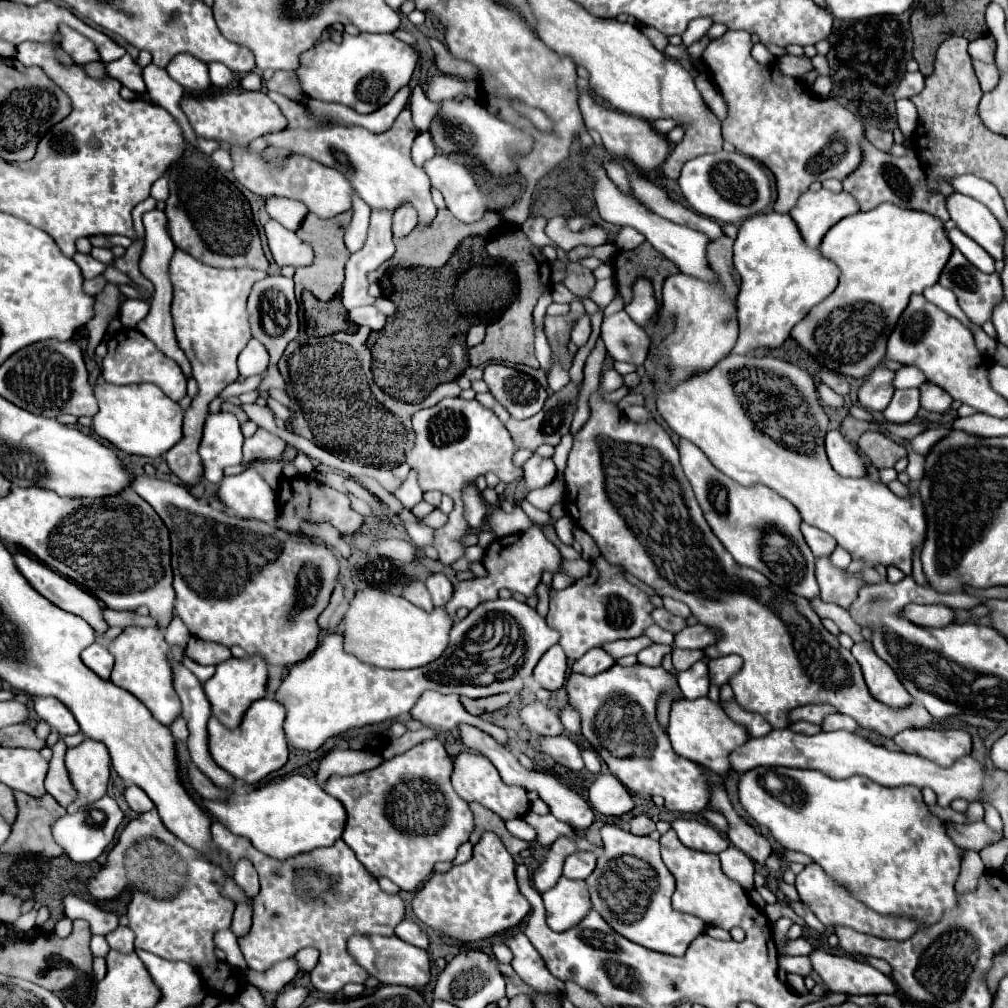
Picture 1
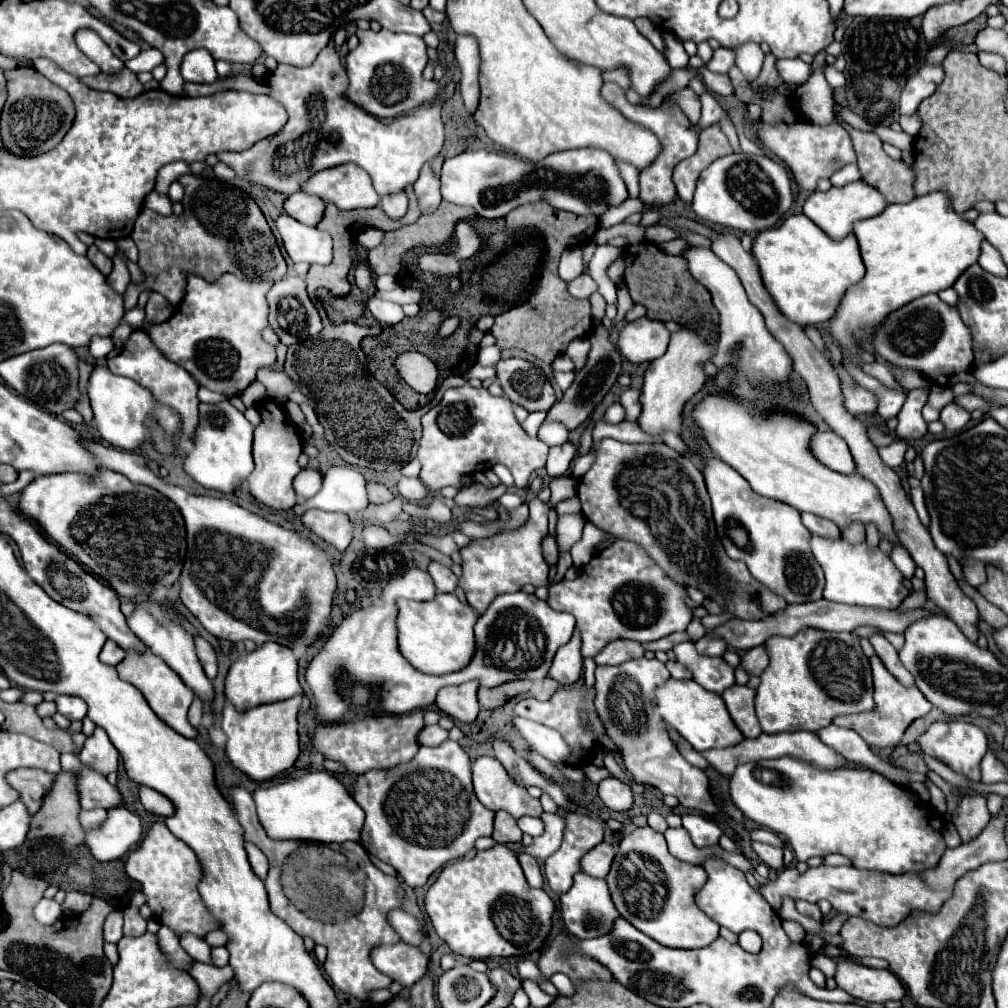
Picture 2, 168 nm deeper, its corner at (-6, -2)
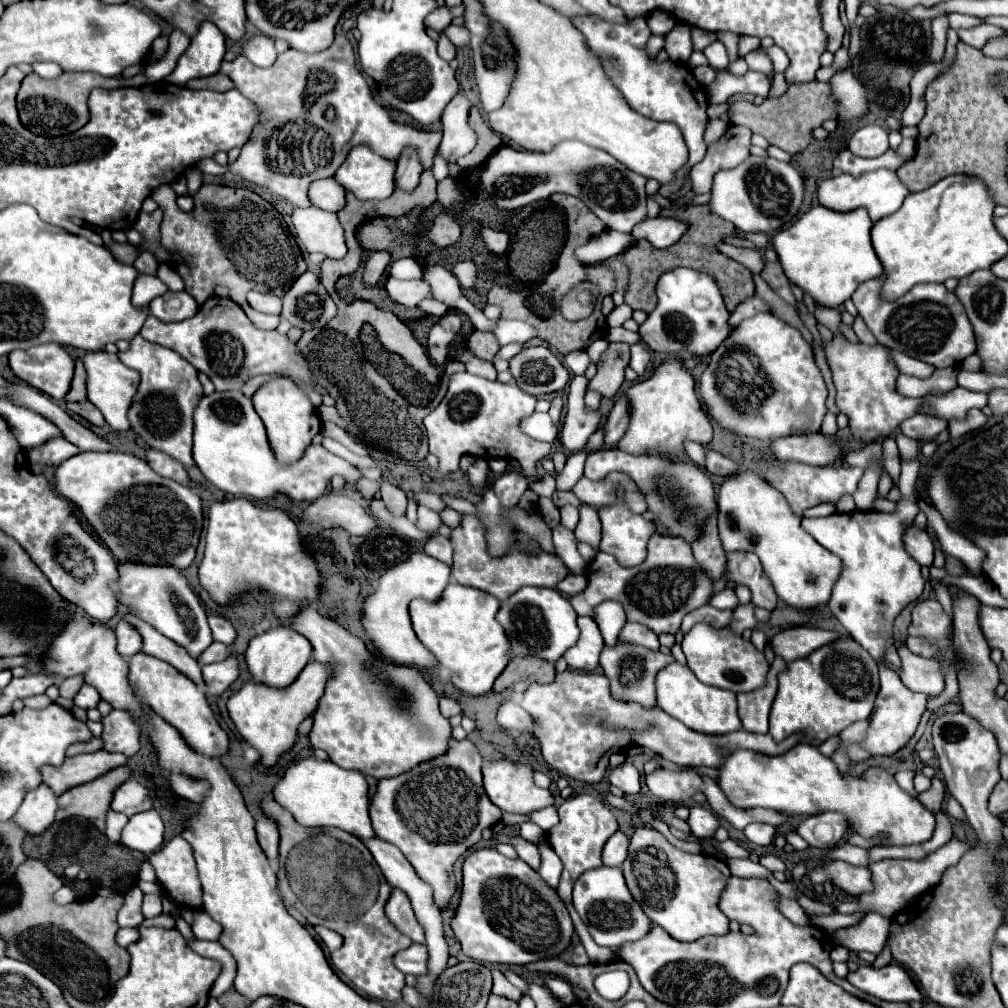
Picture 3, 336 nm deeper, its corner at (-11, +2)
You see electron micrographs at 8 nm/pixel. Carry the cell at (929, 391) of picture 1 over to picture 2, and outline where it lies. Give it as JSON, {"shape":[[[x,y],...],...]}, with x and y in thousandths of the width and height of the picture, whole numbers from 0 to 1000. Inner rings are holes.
{"shape":[[[943,399],[934,407],[934,415],[932,417],[938,421],[939,429],[953,429],[961,421],[963,411],[957,405],[953,405],[951,401]]]}

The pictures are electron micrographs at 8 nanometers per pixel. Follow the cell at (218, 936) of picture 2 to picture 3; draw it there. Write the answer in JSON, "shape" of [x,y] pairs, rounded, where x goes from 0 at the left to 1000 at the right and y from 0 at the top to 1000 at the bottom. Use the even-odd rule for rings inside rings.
{"shape":[[[192,903],[192,915],[190,915],[190,925],[196,933],[216,933],[220,919],[208,911],[208,907],[200,903]]]}

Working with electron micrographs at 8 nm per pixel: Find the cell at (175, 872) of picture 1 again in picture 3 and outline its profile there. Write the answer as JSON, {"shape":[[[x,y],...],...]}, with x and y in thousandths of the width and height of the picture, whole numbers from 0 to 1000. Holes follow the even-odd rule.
{"shape":[[[171,831],[147,853],[155,863],[155,871],[165,879],[165,885],[173,895],[183,895],[188,901],[200,901],[200,879],[190,841],[183,831]]]}

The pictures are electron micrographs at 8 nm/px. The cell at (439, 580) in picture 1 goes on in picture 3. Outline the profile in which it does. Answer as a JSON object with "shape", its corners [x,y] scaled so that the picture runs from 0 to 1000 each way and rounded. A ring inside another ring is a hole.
{"shape":[[[431,528],[431,530],[421,538],[421,548],[423,548],[423,550],[429,550],[431,554],[435,554],[435,556],[438,556],[438,558],[442,558],[444,562],[448,560],[448,538],[446,538],[442,532],[435,530],[435,528]]]}

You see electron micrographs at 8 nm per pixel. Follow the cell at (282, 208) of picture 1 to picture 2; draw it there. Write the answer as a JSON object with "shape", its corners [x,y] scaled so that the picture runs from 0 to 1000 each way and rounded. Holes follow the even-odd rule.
{"shape":[[[293,190],[289,192],[283,202],[281,202],[283,212],[287,212],[289,216],[305,222],[305,224],[313,224],[322,208],[322,200],[314,194],[307,194],[303,190]]]}

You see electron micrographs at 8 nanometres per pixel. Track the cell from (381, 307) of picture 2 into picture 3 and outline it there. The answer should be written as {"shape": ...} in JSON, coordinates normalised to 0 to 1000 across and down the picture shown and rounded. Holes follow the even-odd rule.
{"shape":[[[387,274],[383,280],[383,288],[385,288],[387,298],[403,306],[409,306],[409,304],[415,304],[415,300],[423,296],[425,282],[421,278],[395,278]]]}

